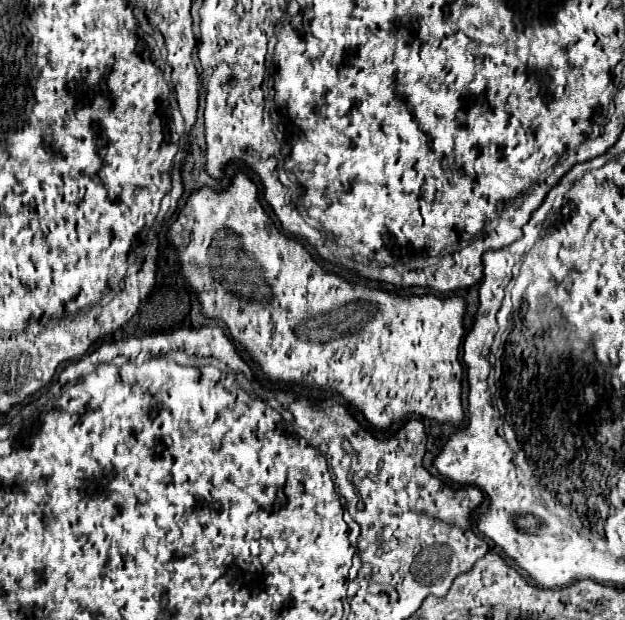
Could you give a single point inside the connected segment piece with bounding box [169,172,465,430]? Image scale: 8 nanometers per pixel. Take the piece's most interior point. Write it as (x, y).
(391, 356)

